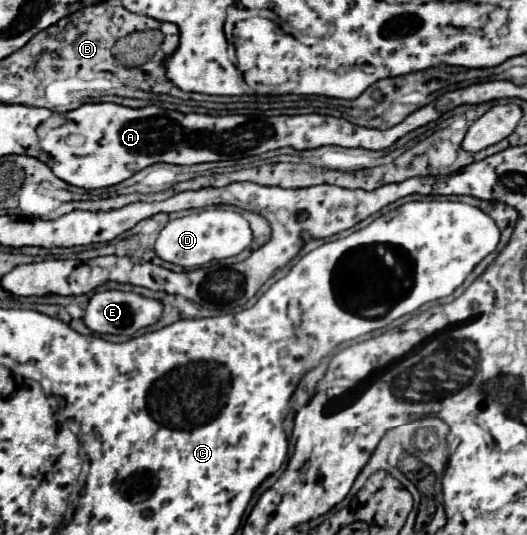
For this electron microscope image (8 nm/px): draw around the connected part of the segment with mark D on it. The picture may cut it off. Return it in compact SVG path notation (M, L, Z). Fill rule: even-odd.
M206 209L200 213L192 213L192 215L170 221L158 235L156 253L164 261L192 269L192 267L206 265L214 259L234 257L240 251L244 251L250 243L252 243L252 229L238 211Z

